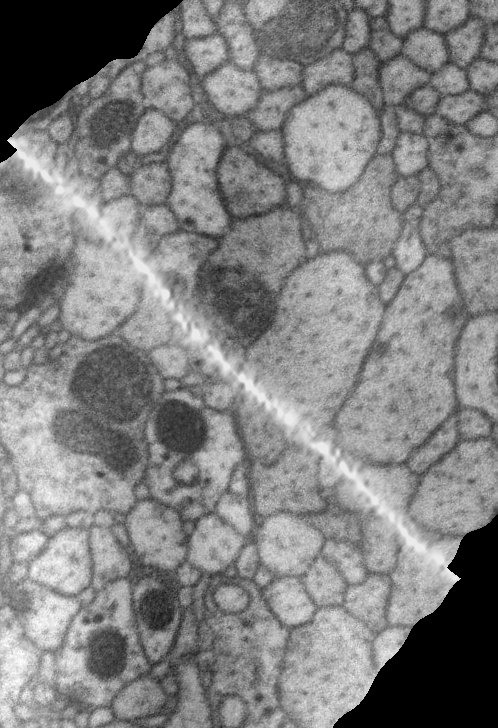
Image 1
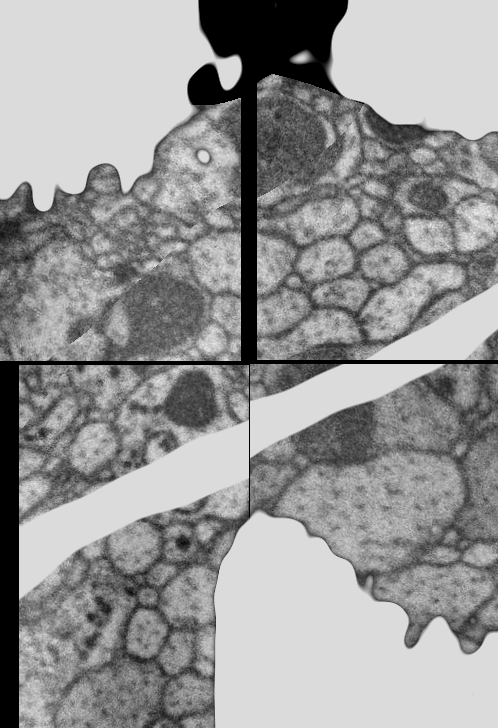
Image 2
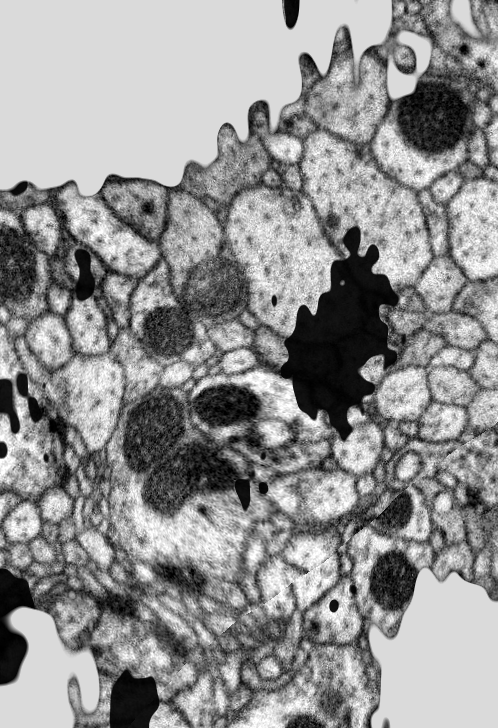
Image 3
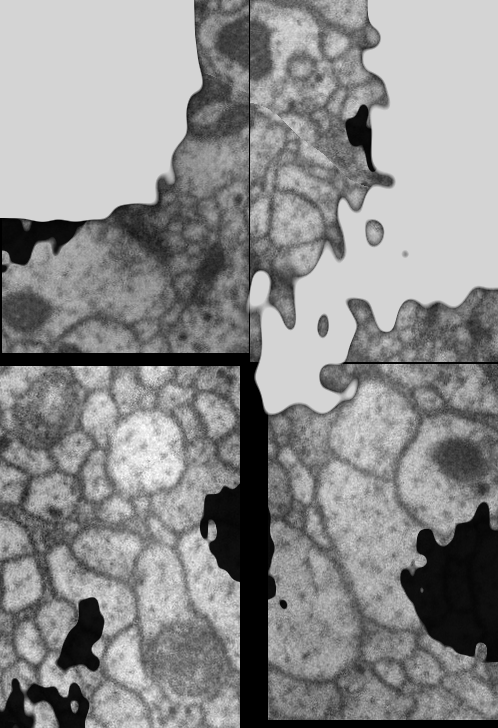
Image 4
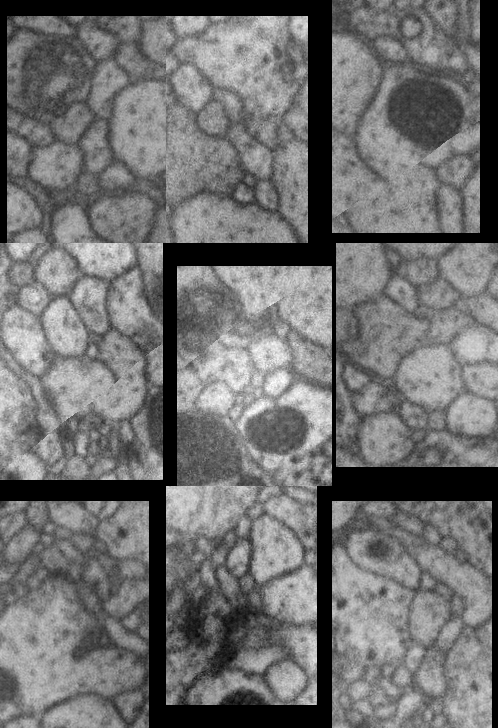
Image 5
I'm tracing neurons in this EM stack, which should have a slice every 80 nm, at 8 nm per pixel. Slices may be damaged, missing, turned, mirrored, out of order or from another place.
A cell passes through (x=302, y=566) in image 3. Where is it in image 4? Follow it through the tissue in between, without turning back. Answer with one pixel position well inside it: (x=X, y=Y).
(x=292, y=179)

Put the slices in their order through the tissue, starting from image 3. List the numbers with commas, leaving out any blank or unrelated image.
3, 1, 5, 2, 4

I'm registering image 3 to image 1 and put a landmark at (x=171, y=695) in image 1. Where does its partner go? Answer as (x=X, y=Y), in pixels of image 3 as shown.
(x=467, y=541)

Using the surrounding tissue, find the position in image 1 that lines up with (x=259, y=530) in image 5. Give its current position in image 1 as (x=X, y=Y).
(x=71, y=540)

